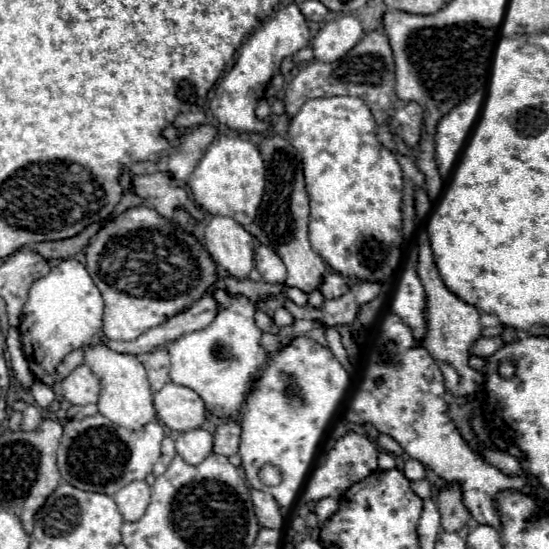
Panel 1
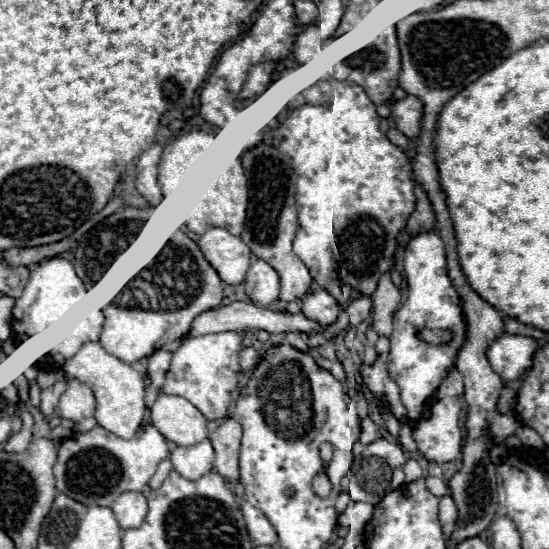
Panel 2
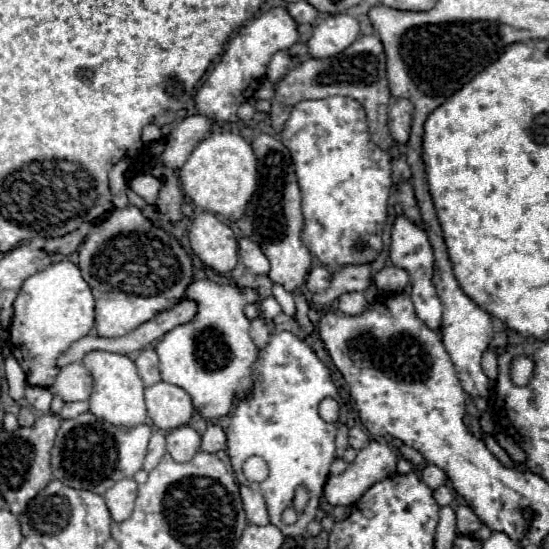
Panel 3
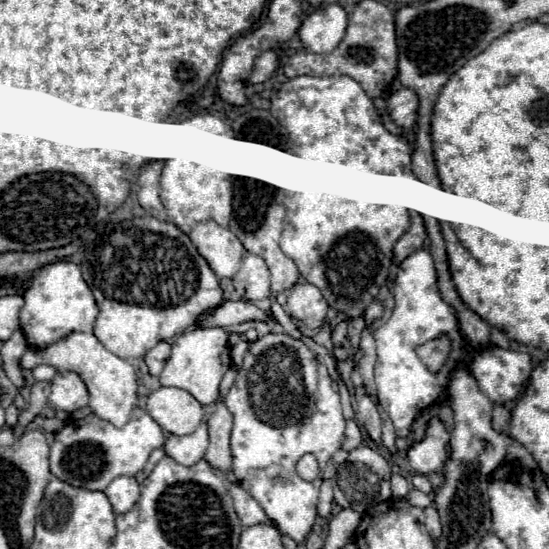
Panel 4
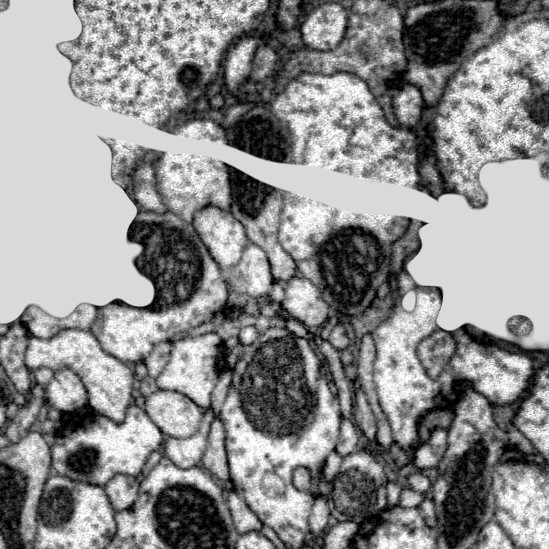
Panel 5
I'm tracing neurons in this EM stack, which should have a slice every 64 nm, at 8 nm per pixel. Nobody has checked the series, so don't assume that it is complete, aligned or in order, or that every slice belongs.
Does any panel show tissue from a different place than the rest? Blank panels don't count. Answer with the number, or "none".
none

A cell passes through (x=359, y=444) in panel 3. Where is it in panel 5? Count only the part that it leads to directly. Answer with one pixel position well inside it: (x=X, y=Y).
(x=349, y=436)

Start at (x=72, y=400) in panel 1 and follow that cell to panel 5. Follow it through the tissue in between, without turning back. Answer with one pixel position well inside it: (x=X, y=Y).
(x=66, y=393)

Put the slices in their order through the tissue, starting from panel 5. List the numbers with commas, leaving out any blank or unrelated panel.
5, 4, 2, 1, 3

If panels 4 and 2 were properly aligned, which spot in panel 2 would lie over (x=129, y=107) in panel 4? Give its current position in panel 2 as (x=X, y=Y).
(x=118, y=130)

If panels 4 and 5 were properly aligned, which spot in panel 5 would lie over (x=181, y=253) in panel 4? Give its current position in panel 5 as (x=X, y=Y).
(x=181, y=245)

